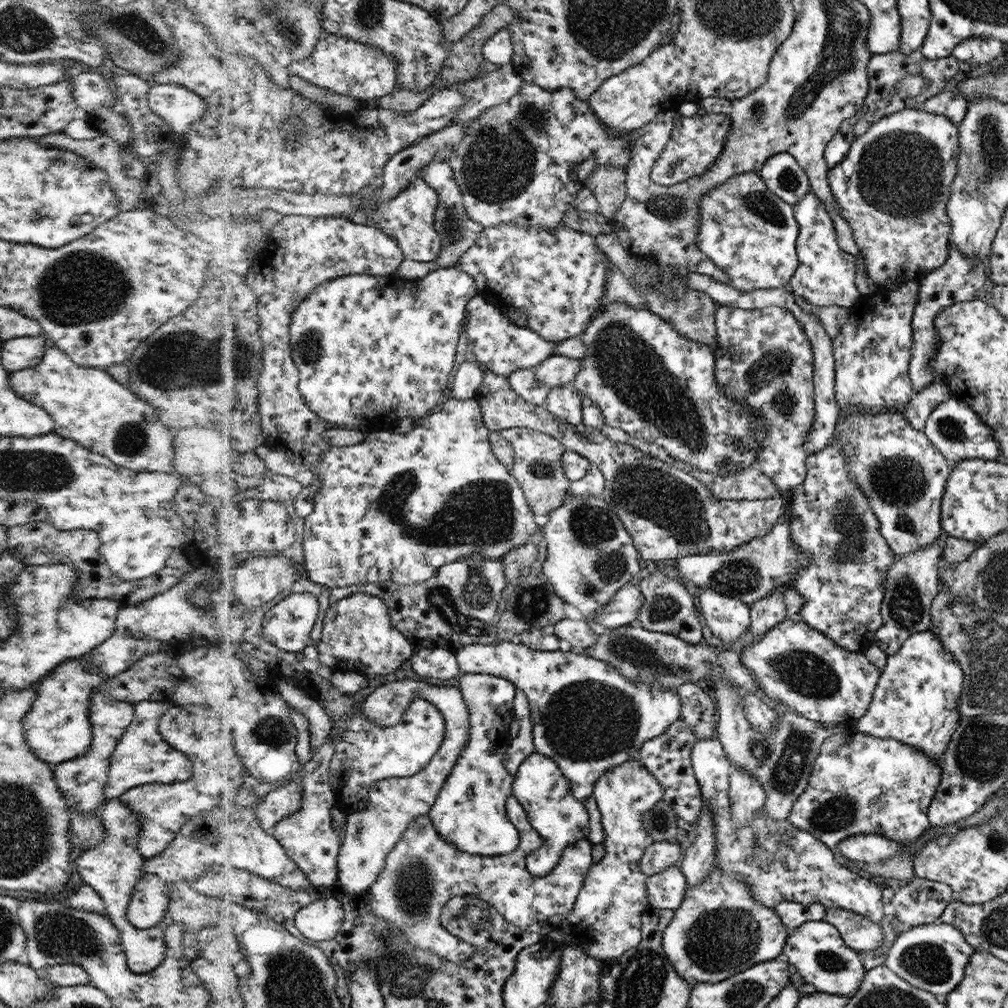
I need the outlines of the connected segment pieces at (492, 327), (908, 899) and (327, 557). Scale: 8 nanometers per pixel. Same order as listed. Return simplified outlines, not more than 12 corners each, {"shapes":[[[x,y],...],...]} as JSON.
{"shapes":[[[476,295],[469,355],[504,377],[533,369],[557,343]],[[916,877],[894,894],[906,927],[937,922],[953,901],[950,885]],[[478,400],[335,446],[305,518],[330,589],[536,532]]]}

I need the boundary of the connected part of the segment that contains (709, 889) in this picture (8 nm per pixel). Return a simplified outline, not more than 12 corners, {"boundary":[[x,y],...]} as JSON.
{"boundary":[[746,879],[689,886],[662,945],[716,983],[784,952],[791,932]]}

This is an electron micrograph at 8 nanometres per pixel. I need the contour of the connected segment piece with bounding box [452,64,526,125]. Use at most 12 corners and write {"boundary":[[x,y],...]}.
{"boundary":[[512,64],[457,88],[467,103],[452,125],[510,101],[526,82]]}

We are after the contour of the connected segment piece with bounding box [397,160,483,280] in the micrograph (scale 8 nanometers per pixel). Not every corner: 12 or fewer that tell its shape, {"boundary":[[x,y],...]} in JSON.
{"boundary":[[448,160],[421,169],[441,194],[437,261],[406,259],[397,276],[426,278],[459,266],[482,225],[470,218],[465,191]]}

